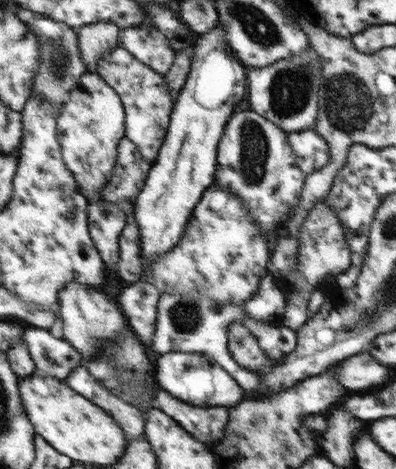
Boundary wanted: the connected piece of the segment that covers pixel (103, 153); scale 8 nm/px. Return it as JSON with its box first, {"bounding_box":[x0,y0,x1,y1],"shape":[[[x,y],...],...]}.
{"bounding_box":[57,72,126,202],"shape":[[[86,72],[62,106],[57,125],[58,130],[62,130],[61,154],[66,154],[65,165],[77,179],[81,195],[90,202],[100,200],[101,190],[116,164],[118,143],[126,133],[125,105],[121,95],[98,73]]]}

